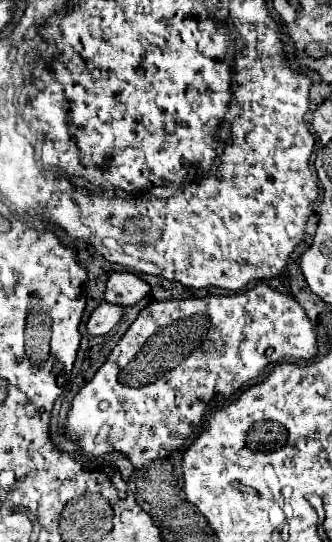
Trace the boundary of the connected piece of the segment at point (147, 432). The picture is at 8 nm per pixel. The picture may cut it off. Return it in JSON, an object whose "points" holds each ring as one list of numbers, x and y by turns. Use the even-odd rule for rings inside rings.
{"points":[[264,284,232,296,152,302,138,314,102,368,72,400,66,430,70,432,70,438,76,438,82,446,82,456,122,452,134,466,148,466,148,462,162,460,184,446,186,438,192,434,192,424,202,426,208,402,216,396,230,396,232,392,238,392,240,386,256,380,270,362,314,358,314,342,316,334,304,308,294,298],[262,332,266,332,268,338,262,336],[270,344,274,352,267,357,265,352]]}

